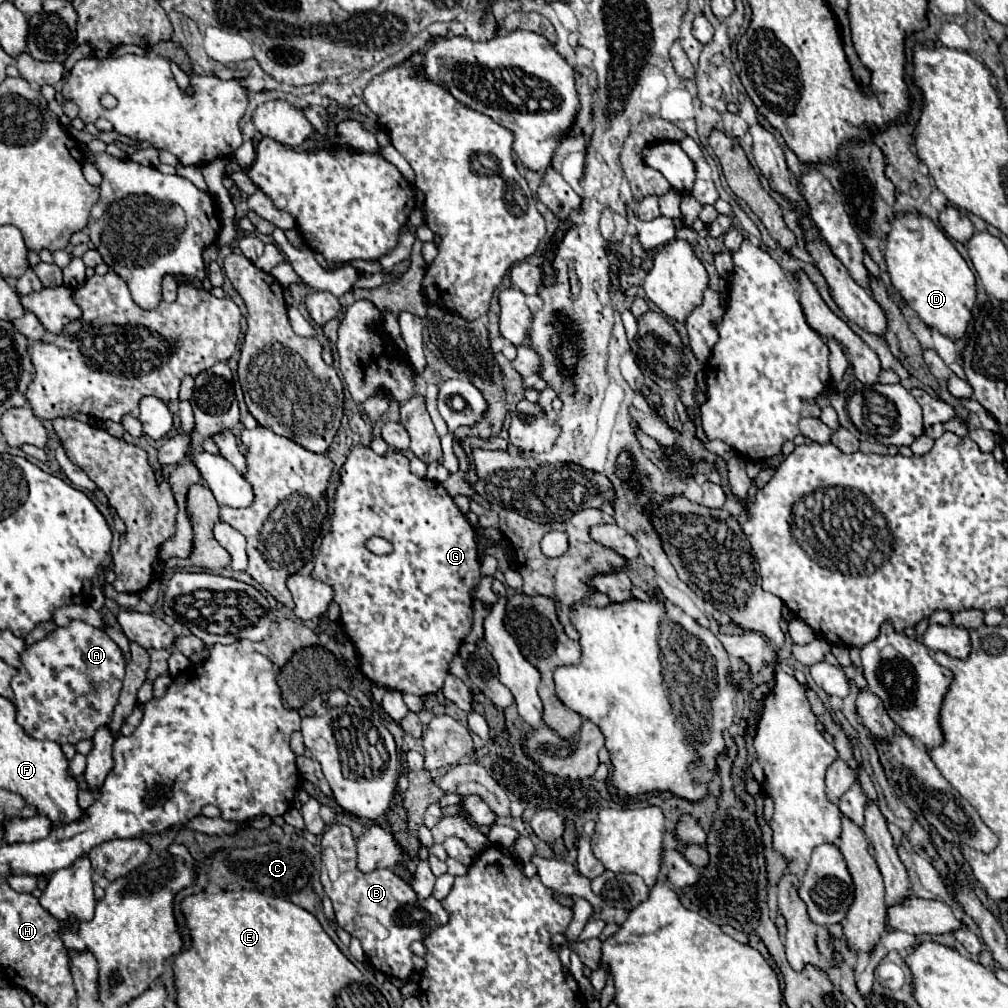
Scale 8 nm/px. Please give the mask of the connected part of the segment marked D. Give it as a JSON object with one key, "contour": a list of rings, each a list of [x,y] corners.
{"contour":[[[896,215],[886,243],[886,267],[892,285],[908,307],[932,329],[950,339],[966,335],[976,303],[976,277],[950,239],[924,215]]]}

